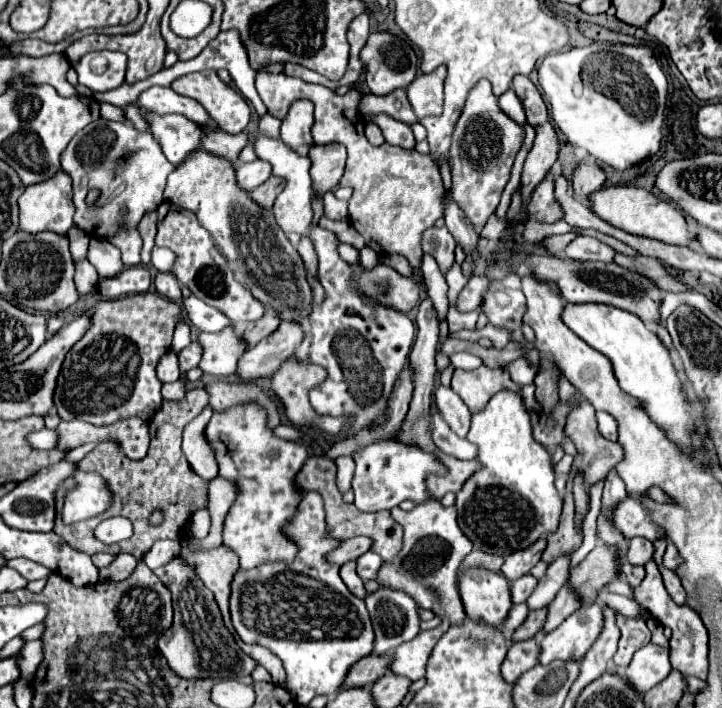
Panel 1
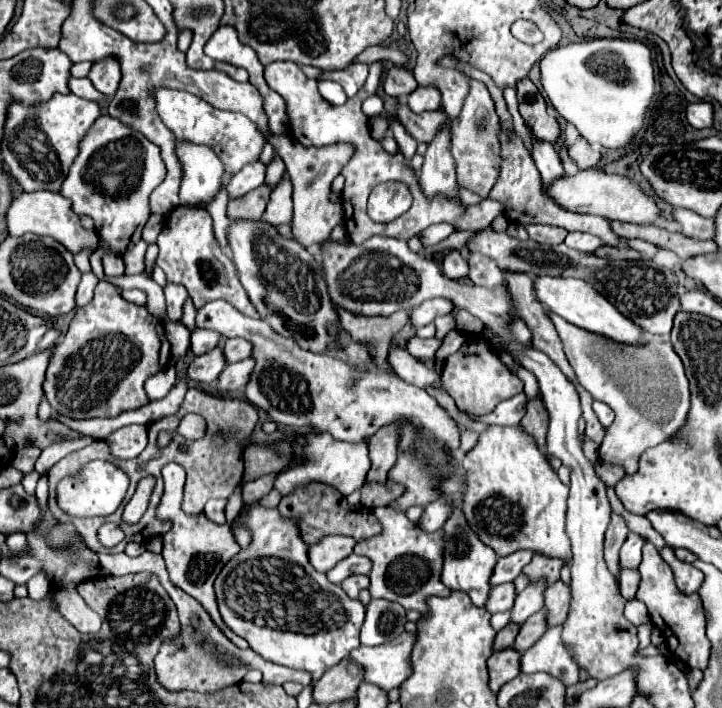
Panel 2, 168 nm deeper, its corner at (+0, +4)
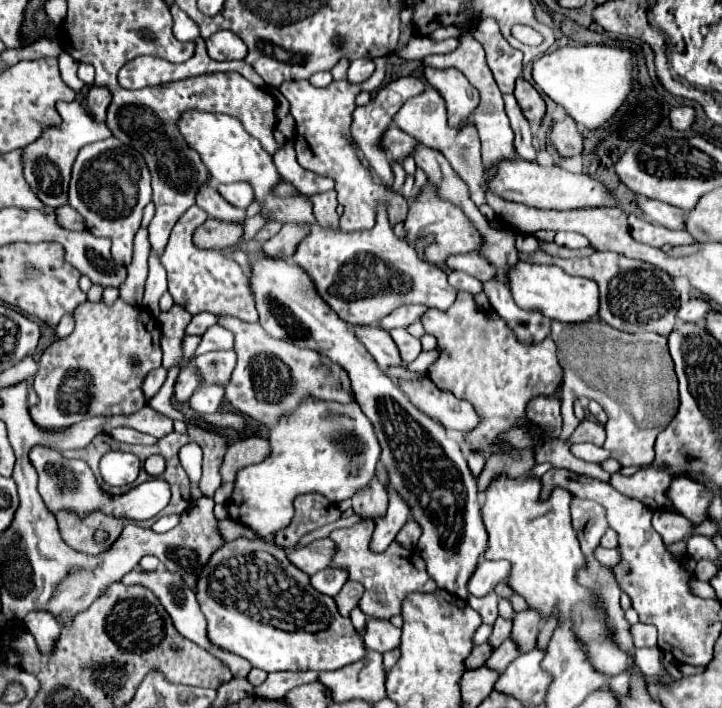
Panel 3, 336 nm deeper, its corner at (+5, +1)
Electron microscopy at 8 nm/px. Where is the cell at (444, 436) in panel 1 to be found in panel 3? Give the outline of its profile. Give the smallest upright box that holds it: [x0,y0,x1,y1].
[218,317,354,425]

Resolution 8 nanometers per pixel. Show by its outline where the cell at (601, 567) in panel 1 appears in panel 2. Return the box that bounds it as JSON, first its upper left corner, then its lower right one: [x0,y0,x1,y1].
[545,580,571,626]

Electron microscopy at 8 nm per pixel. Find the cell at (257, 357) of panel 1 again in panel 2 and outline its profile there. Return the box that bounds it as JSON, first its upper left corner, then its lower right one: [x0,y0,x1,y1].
[217,358,255,392]

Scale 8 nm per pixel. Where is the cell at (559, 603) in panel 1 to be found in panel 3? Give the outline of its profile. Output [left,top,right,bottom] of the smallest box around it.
[486,639,520,673]

